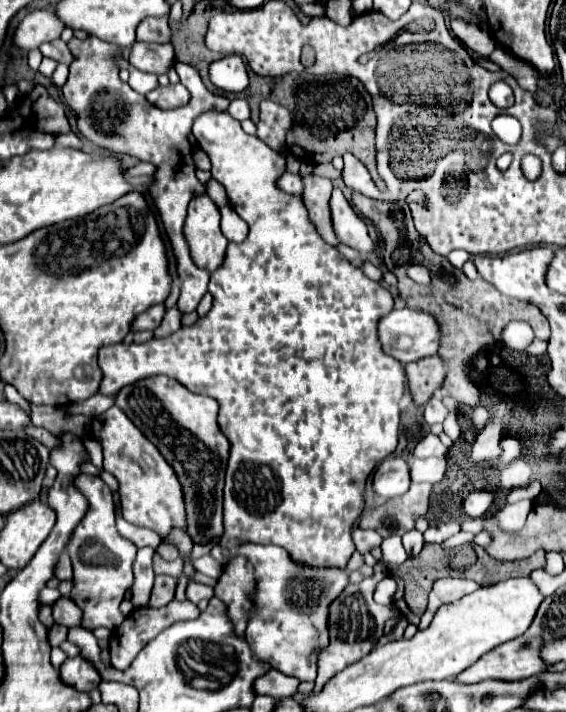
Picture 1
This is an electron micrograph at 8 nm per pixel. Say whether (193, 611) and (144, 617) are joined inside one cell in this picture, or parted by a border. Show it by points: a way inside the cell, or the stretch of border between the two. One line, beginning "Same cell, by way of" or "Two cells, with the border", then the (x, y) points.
Same cell, by way of (169, 620)

